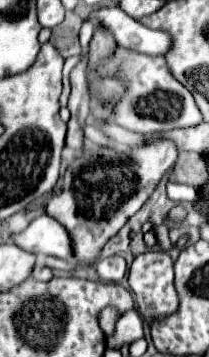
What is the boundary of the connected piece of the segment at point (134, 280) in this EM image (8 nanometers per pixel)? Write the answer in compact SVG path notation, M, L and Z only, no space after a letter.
M157 249L157 251L145 251L137 255L129 267L129 285L133 291L133 299L139 307L139 315L147 319L149 323L157 319L165 319L173 315L179 309L179 295L175 289L175 273L173 273L173 259Z

